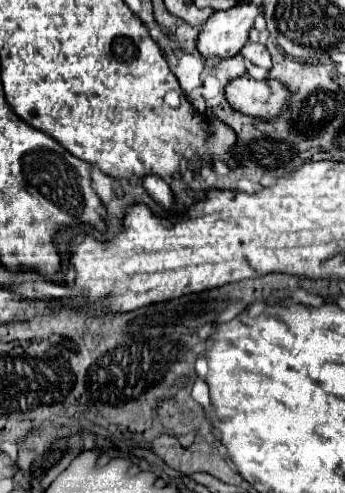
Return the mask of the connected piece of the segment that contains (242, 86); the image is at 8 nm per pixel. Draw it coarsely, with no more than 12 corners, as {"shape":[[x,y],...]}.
{"shape":[[245,73],[227,83],[225,99],[243,115],[271,119],[289,91],[275,79]]}

